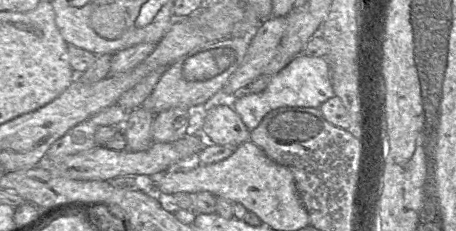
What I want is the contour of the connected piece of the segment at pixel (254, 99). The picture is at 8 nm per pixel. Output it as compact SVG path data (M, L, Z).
M300 54L277 73L266 89L255 94L238 94L229 99L249 131L255 129L271 111L281 107L319 108L334 96L331 68L327 58Z

